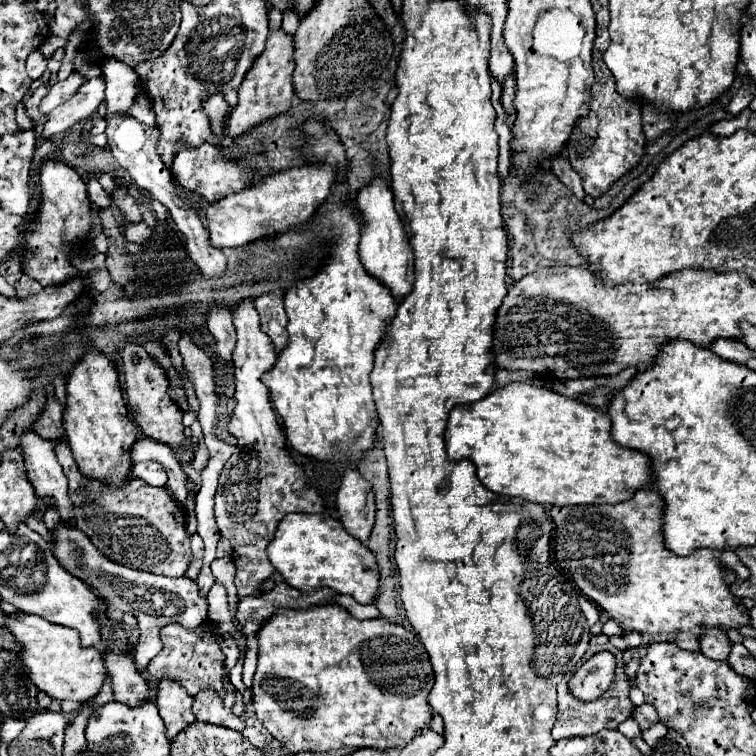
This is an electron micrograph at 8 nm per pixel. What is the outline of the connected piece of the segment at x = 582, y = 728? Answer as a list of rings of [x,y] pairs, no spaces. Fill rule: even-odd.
[[[610,642],[603,645],[590,645],[583,658],[577,663],[577,667],[580,667],[585,661],[587,661],[594,654],[601,651],[610,651],[616,658],[616,672],[615,680],[611,682],[611,688],[599,696],[597,700],[591,700],[591,702],[581,702],[577,700],[571,692],[569,692],[568,681],[573,676],[574,672],[568,672],[563,676],[560,684],[557,687],[557,701],[558,712],[557,722],[555,722],[555,728],[553,728],[553,738],[555,740],[561,740],[561,738],[571,738],[571,736],[587,736],[587,734],[595,734],[603,728],[617,728],[623,720],[627,720],[633,712],[633,704],[629,700],[629,688],[631,688],[631,682],[627,680],[625,676],[625,663],[623,661],[622,653],[615,648]]]

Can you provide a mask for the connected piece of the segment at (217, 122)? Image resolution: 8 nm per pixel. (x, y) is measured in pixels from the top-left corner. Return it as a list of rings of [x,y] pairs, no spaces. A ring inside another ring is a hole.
[[[215,94],[215,96],[211,96],[211,100],[207,100],[207,114],[211,116],[215,132],[223,134],[225,132],[225,120],[227,120],[227,104],[225,104],[223,96]]]

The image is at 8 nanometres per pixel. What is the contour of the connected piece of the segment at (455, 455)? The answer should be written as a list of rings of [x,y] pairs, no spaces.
[[[513,382],[485,396],[479,402],[457,406],[445,430],[447,454],[451,460],[471,458],[481,484],[503,496],[517,496],[527,502],[553,506],[615,504],[629,500],[637,490],[651,486],[651,458],[637,450],[627,450],[611,438],[611,418],[607,412],[583,404],[577,398],[561,396],[553,390]]]

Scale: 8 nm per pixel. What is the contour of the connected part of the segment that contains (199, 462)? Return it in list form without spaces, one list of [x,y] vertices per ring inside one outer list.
[[[199,444],[199,448],[195,450],[195,458],[193,458],[193,468],[197,470],[197,474],[207,466],[209,462],[209,450],[205,444]]]

